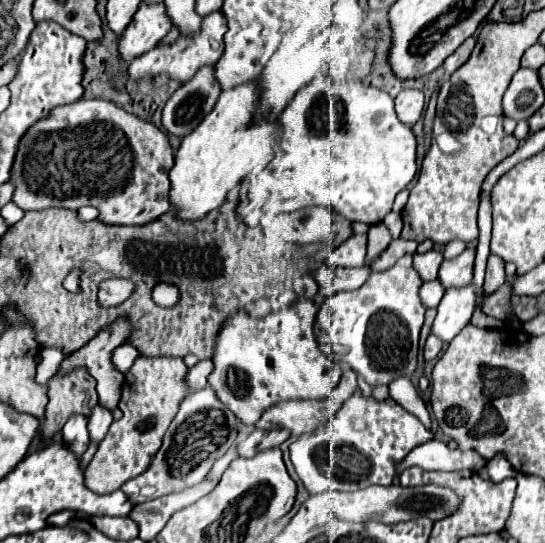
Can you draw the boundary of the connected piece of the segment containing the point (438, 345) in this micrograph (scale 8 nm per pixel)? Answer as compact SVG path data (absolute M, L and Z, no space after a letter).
M430 335L428 341L426 341L426 347L424 347L424 359L432 361L434 357L438 357L438 353L442 351L442 347L444 347L442 339L438 339L436 335Z

